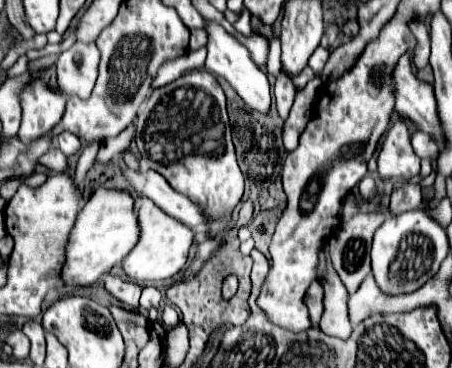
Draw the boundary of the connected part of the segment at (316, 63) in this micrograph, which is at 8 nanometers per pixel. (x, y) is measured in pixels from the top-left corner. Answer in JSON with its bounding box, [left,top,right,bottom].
[310,47,330,75]

